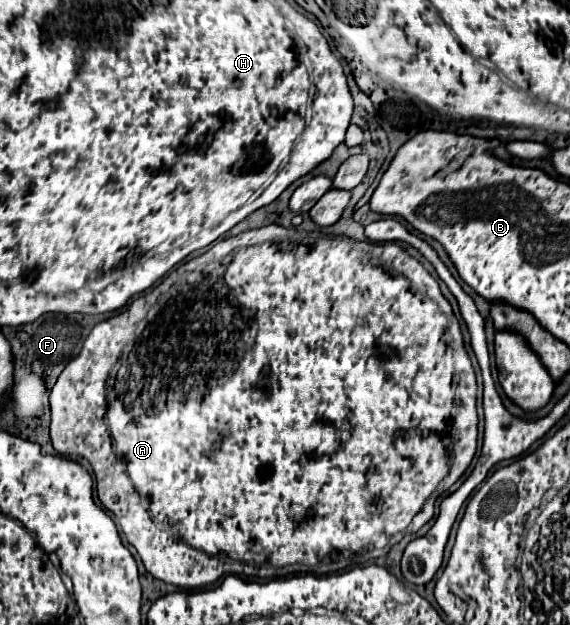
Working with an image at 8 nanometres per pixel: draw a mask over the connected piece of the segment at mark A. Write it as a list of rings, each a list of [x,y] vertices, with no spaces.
[[[271,224],[271,226],[241,232],[237,236],[224,239],[202,255],[180,265],[176,269],[177,282],[174,282],[174,271],[172,272],[172,275],[165,276],[155,289],[141,294],[125,310],[118,313],[117,316],[111,316],[109,320],[99,322],[91,330],[91,334],[87,336],[87,340],[83,344],[83,350],[65,366],[65,370],[61,372],[59,380],[55,382],[55,386],[53,386],[51,394],[49,394],[49,400],[51,400],[51,440],[53,440],[53,448],[59,454],[65,454],[65,452],[69,452],[71,446],[75,446],[75,452],[83,454],[83,458],[89,460],[89,464],[93,466],[93,472],[95,472],[97,490],[99,490],[97,496],[99,496],[101,504],[109,512],[115,514],[115,518],[119,520],[119,524],[121,524],[121,528],[123,528],[123,532],[127,536],[127,542],[131,546],[135,546],[137,554],[141,556],[141,560],[143,560],[143,564],[145,564],[145,568],[147,568],[147,572],[151,576],[155,576],[155,578],[159,578],[163,582],[181,586],[181,588],[199,588],[199,586],[207,586],[207,584],[217,582],[225,574],[237,574],[237,576],[247,576],[247,574],[259,574],[259,576],[279,576],[281,574],[283,576],[285,574],[287,576],[287,574],[293,574],[293,572],[303,574],[303,572],[307,572],[307,568],[311,568],[311,572],[317,574],[317,576],[337,574],[339,568],[345,570],[345,568],[361,564],[365,554],[371,554],[367,558],[369,562],[375,560],[381,554],[387,554],[387,550],[395,542],[399,542],[401,534],[413,534],[413,532],[417,532],[423,525],[429,522],[434,516],[434,503],[439,494],[449,490],[449,486],[453,486],[463,476],[463,472],[469,468],[469,464],[471,464],[471,460],[475,456],[475,450],[477,450],[477,382],[475,382],[475,372],[473,372],[469,354],[467,354],[467,350],[463,346],[459,322],[457,322],[457,318],[453,314],[451,304],[441,294],[439,284],[435,278],[415,258],[411,258],[403,248],[399,248],[393,242],[386,244],[355,242],[355,240],[351,240],[351,238],[345,235],[323,235],[321,232],[317,232],[317,230],[315,232],[299,232],[299,230],[295,230],[293,232],[293,230],[287,230],[283,226]]]

